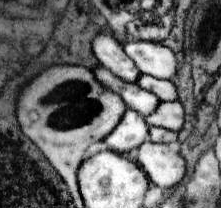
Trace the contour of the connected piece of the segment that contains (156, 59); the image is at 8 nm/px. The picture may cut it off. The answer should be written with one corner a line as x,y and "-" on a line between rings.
129,41
125,43
125,53
145,75
153,75
157,79
171,79
175,75
175,53
163,43

